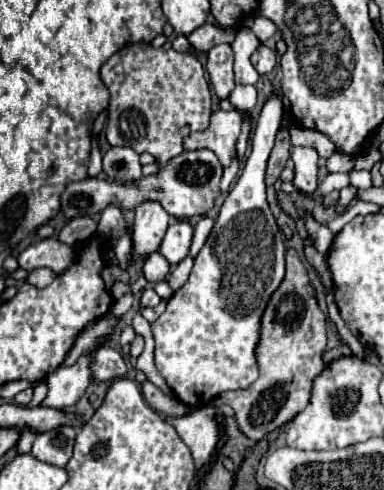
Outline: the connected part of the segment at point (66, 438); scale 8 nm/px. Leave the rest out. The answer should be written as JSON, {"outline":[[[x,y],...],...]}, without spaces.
{"outline":[[[57,427],[47,433],[39,433],[33,441],[31,455],[39,461],[65,467],[73,455],[77,429],[73,427]]]}

